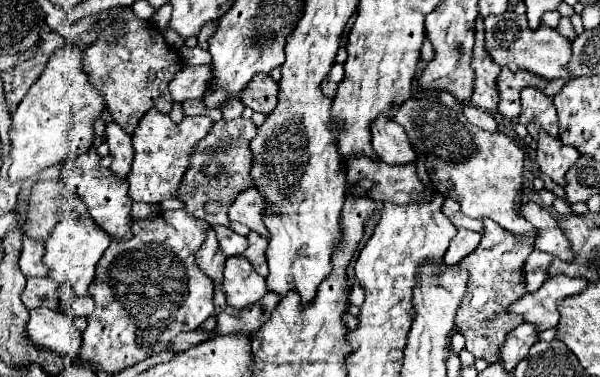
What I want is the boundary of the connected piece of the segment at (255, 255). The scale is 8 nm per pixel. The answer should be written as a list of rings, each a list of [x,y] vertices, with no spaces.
[[[250,232],[250,236],[248,236],[248,248],[246,248],[246,252],[242,254],[242,256],[254,266],[254,270],[256,270],[260,276],[268,276],[266,246],[268,246],[268,240],[266,240],[266,238],[258,236],[256,232]]]

